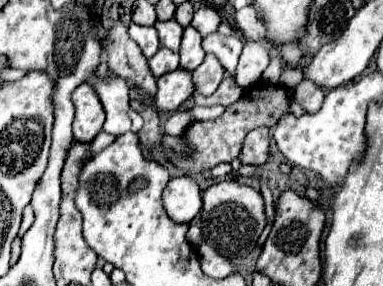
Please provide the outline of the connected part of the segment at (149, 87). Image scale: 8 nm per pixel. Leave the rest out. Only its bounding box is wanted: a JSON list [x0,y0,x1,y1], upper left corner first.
[104,22,156,96]

